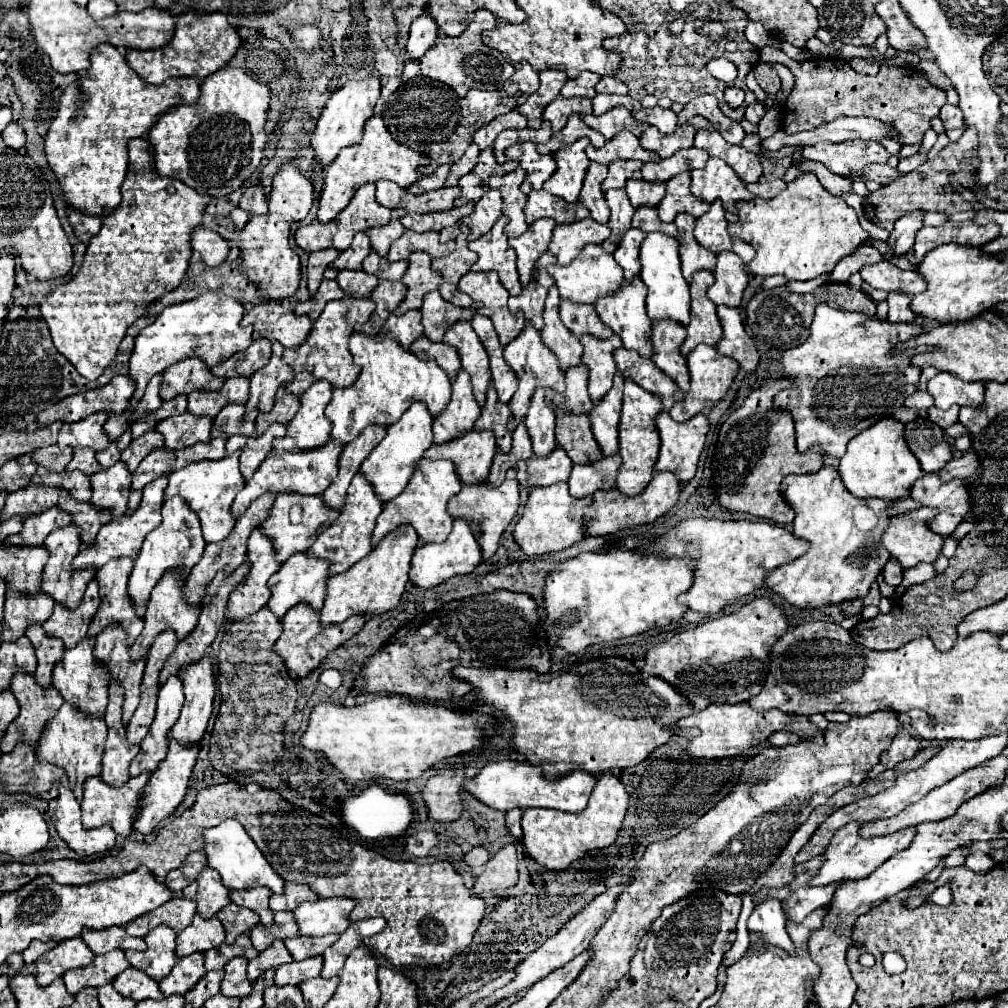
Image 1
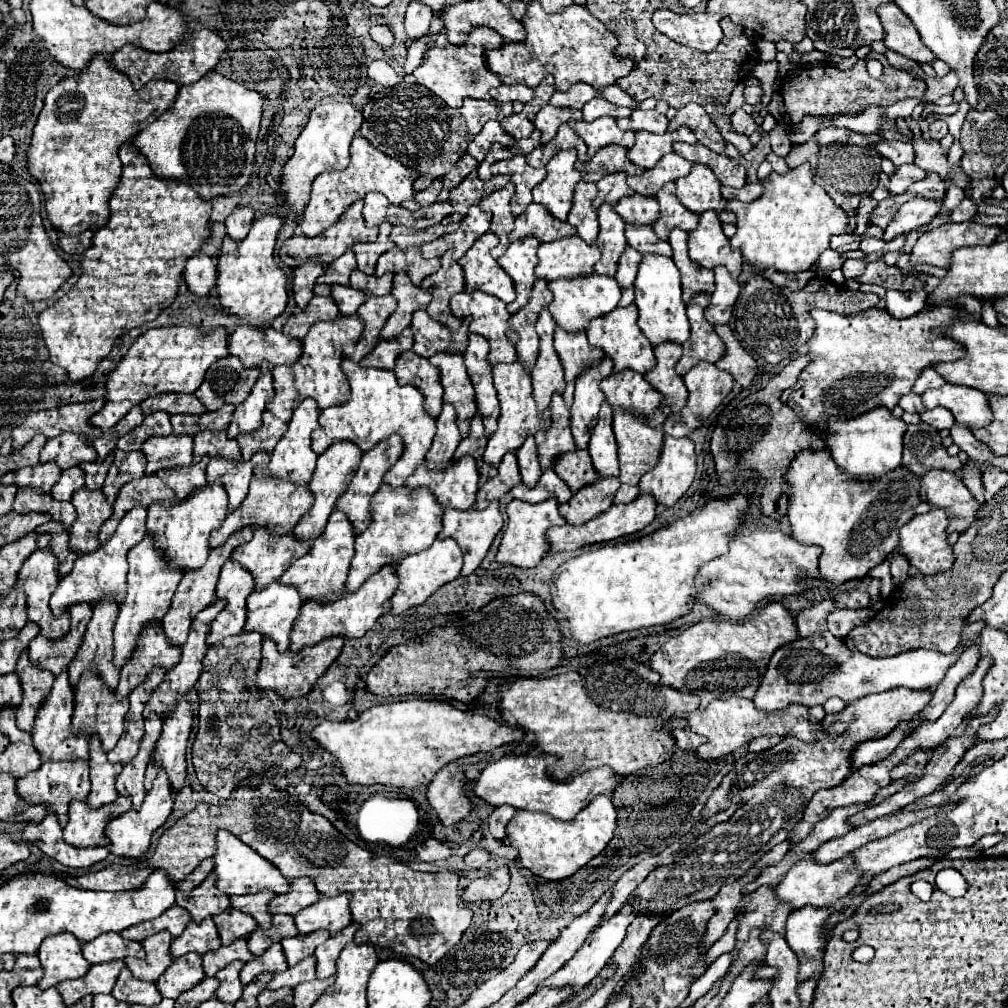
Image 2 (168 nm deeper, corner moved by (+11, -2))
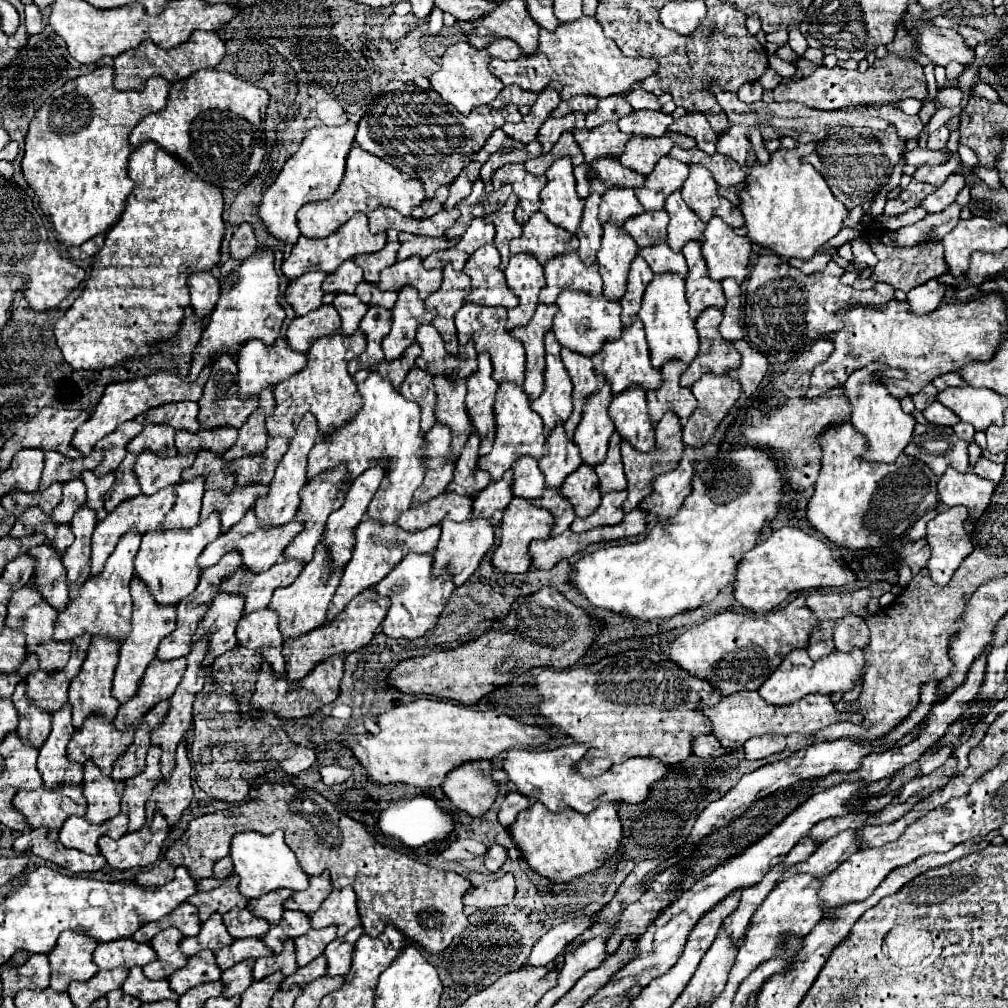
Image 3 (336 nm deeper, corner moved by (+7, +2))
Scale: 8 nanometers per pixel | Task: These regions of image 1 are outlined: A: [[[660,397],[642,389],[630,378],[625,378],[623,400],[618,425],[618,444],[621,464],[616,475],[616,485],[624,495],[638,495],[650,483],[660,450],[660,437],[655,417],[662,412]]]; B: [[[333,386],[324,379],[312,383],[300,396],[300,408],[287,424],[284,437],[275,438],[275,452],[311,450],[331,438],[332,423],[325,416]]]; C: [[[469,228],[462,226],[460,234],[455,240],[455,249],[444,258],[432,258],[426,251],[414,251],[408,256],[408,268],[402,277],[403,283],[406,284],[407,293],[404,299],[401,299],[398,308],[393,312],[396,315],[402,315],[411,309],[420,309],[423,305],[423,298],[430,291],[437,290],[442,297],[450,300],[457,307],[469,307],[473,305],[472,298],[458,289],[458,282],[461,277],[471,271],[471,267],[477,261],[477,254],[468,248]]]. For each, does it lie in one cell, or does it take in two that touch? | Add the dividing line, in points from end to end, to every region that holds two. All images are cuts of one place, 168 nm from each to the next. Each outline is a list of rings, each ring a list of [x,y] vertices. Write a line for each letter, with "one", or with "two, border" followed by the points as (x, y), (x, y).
A: one
B: one
C: two, border (433, 258), (430, 261), (430, 266), (437, 270), (442, 278), (437, 290)

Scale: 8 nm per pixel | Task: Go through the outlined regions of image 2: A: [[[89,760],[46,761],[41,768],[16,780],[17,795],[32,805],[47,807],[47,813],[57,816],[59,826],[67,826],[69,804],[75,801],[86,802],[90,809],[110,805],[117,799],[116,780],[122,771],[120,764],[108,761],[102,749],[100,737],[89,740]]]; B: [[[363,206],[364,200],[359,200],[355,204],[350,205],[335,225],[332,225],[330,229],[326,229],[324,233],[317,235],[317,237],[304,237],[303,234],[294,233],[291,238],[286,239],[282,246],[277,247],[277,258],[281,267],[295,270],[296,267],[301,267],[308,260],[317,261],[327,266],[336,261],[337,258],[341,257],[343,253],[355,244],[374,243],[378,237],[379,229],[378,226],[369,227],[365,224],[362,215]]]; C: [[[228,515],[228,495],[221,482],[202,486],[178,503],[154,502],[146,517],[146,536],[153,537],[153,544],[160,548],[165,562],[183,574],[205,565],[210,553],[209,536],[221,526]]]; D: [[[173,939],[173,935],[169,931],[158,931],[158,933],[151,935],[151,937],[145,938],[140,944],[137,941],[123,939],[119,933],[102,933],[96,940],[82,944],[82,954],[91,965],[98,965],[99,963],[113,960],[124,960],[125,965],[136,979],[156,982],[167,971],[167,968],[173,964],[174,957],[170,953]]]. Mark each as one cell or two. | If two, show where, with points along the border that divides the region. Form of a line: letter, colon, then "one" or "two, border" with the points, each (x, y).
A: two, border (88, 760), (89, 792), (86, 801)
B: one
C: one
D: two, border (140, 944), (145, 953), (143, 958), (127, 956), (123, 959)

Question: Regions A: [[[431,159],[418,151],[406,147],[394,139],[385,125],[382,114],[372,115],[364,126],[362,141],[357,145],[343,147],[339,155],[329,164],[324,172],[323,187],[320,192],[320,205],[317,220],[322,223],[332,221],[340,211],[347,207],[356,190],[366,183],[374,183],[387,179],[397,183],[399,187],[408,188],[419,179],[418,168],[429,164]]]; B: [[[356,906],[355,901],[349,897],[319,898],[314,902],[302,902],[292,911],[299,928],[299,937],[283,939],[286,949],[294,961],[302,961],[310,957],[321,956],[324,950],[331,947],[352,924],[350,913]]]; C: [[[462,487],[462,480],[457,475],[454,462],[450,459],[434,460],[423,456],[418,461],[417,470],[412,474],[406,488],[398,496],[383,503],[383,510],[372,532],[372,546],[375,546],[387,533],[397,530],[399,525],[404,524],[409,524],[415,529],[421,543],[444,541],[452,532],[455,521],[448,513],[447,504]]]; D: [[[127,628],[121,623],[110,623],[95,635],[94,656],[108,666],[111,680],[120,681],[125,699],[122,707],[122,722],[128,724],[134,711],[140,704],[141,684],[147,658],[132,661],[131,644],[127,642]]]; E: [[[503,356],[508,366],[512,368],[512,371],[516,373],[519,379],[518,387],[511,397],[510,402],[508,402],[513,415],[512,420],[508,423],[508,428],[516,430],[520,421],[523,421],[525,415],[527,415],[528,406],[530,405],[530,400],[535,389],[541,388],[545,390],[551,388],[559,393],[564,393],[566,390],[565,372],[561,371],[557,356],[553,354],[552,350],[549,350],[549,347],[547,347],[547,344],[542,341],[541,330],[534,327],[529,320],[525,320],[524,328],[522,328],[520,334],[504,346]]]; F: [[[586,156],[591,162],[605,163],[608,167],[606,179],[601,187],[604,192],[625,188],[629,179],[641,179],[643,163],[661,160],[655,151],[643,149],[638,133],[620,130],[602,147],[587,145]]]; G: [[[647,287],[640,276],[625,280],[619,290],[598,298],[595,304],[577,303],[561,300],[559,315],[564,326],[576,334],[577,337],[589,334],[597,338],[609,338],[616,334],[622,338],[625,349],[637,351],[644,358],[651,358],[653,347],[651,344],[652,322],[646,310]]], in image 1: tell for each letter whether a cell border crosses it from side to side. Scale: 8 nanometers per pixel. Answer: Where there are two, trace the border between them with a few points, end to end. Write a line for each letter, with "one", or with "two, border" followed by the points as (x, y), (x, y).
A: one
B: two, border (338, 934), (331, 933), (320, 936), (300, 935)
C: one
D: one
E: one
F: two, border (643, 162), (638, 159), (628, 158), (616, 159), (606, 165)
G: two, border (595, 304), (595, 313), (613, 333)

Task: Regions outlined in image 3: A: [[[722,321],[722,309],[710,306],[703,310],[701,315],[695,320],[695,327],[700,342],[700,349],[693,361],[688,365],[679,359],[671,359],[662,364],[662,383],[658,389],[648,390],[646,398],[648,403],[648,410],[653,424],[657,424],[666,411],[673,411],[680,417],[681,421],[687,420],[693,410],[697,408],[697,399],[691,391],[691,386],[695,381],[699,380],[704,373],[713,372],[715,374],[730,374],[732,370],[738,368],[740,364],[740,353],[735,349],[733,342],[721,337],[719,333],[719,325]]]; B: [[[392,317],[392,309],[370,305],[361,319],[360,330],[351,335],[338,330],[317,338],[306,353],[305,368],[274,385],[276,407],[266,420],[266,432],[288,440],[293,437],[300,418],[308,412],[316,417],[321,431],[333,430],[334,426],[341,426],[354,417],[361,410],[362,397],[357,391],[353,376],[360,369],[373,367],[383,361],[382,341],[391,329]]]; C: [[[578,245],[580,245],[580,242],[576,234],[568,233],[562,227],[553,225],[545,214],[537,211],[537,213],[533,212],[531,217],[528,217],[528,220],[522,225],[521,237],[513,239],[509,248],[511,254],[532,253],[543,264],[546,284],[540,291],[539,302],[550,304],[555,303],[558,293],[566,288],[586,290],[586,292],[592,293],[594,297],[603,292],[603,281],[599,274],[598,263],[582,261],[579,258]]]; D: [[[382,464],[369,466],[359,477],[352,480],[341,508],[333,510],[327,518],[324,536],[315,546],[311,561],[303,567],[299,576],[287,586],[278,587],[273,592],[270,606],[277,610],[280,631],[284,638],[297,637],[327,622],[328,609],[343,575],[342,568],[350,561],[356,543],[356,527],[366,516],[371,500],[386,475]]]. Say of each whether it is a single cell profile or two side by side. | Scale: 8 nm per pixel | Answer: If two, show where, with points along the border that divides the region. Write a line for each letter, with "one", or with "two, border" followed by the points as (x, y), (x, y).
A: two, border (687, 365), (680, 374), (679, 382), (689, 388)
B: two, border (360, 330), (365, 338), (365, 348), (347, 362), (347, 370), (352, 376)
C: two, border (577, 250), (569, 249), (566, 252), (555, 254), (543, 265)
D: two, border (324, 536), (332, 561), (341, 568)

